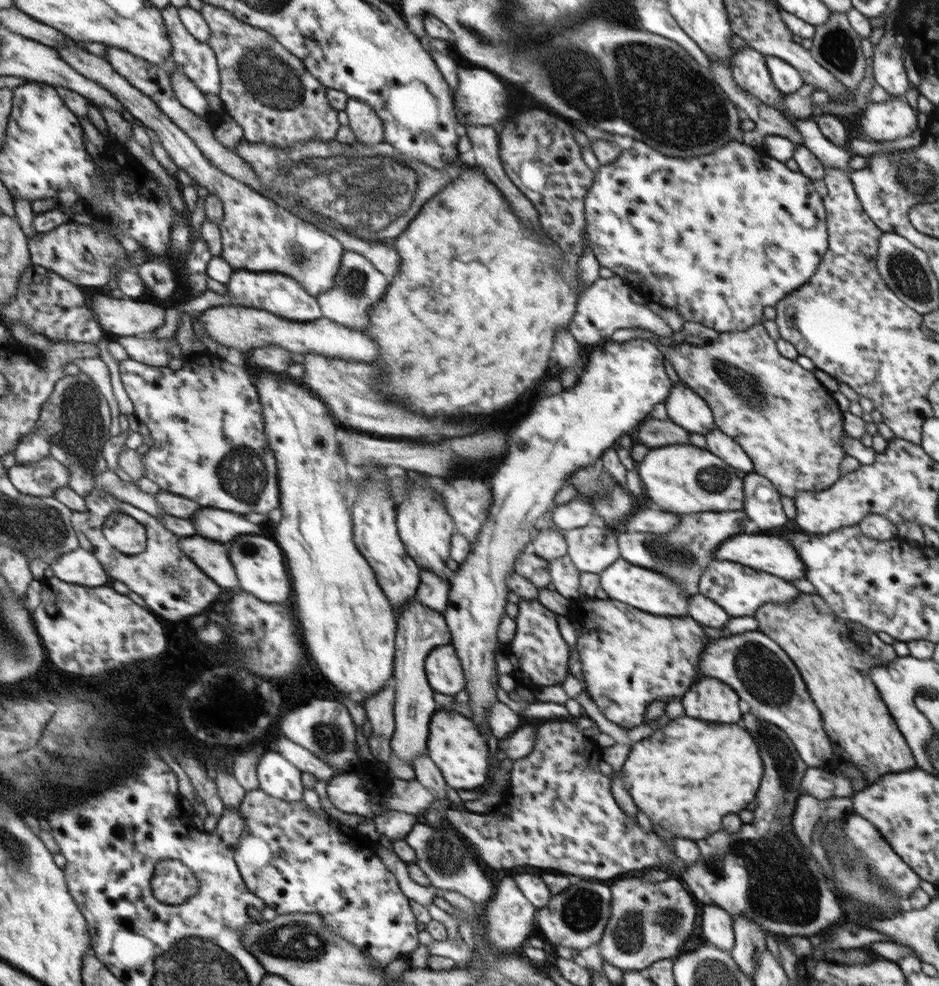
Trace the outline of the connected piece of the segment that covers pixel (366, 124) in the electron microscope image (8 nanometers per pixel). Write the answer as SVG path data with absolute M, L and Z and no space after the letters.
M352 98L349 99L345 111L358 143L378 145L384 142L385 125L377 112L374 112L374 108L370 108L370 104Z

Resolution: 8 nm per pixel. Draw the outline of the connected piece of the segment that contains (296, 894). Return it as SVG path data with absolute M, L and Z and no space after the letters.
M262 788L248 791L241 810L246 815L248 828L242 834L242 844L237 850L238 868L246 876L250 888L254 888L254 892L258 892L258 896L278 914L320 913L346 940L362 948L377 968L385 968L392 960L410 954L419 945L416 916L408 906L408 898L400 892L394 874L374 856L371 839L362 837L356 829L329 815L314 811L305 799L286 801Z

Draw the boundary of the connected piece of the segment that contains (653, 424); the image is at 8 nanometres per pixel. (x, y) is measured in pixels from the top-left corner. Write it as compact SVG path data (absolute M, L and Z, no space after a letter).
M650 416L638 427L638 442L650 448L688 445L688 431L673 420L660 420Z

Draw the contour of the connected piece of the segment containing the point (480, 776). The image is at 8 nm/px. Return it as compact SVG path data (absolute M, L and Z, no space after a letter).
M439 707L429 727L427 753L442 770L448 786L455 789L475 790L488 780L488 756L490 748L486 738L478 732L476 724L450 707Z

